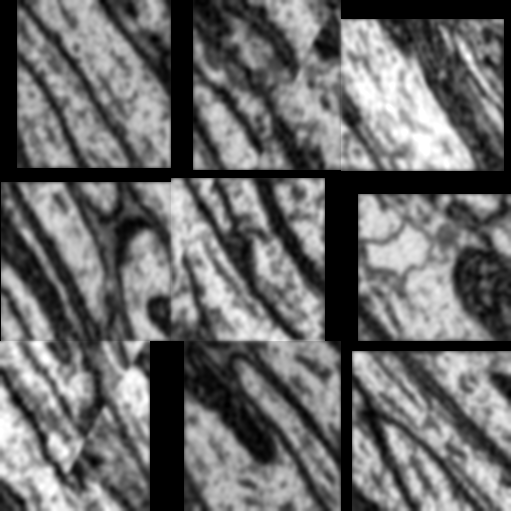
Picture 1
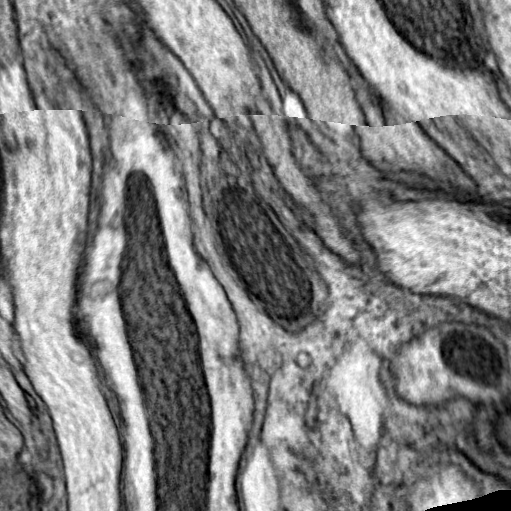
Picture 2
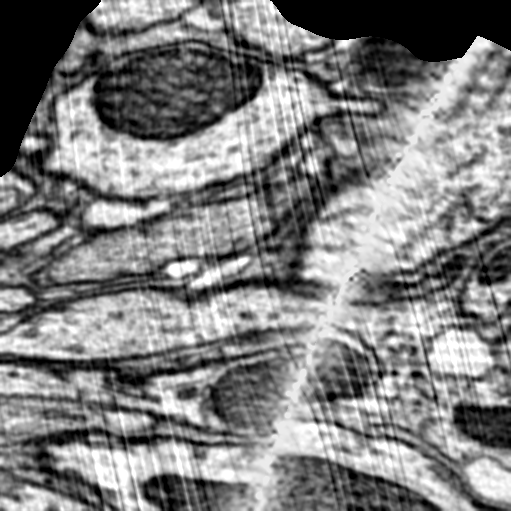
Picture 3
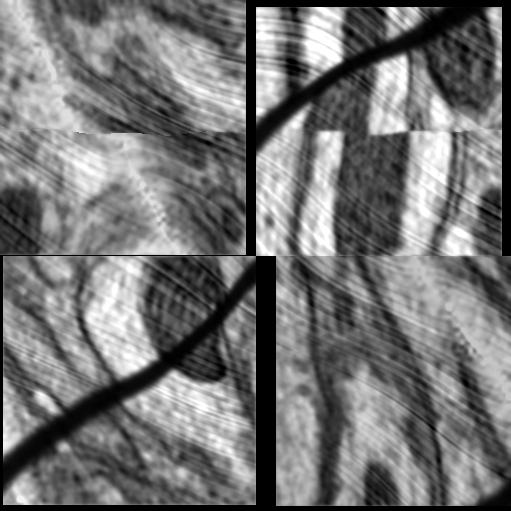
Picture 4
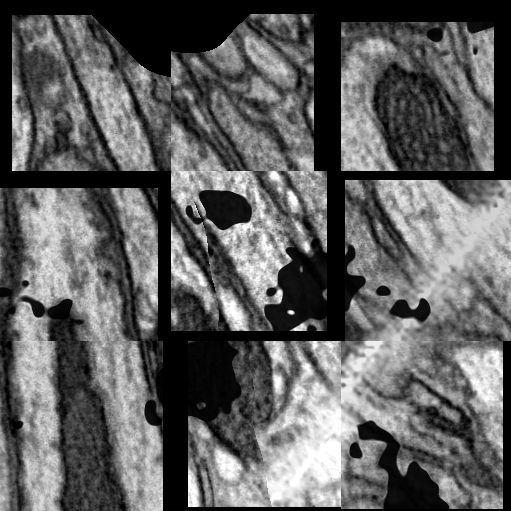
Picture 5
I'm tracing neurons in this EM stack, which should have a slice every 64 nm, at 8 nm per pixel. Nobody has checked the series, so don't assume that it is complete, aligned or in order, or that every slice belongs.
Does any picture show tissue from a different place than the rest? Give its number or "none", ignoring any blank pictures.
1

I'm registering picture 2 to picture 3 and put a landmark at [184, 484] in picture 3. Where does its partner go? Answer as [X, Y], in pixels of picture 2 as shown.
[150, 201]

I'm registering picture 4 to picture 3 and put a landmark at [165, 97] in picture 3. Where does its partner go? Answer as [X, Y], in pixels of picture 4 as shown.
[180, 314]

